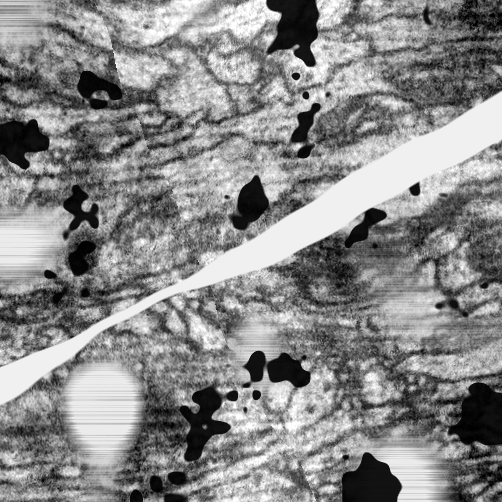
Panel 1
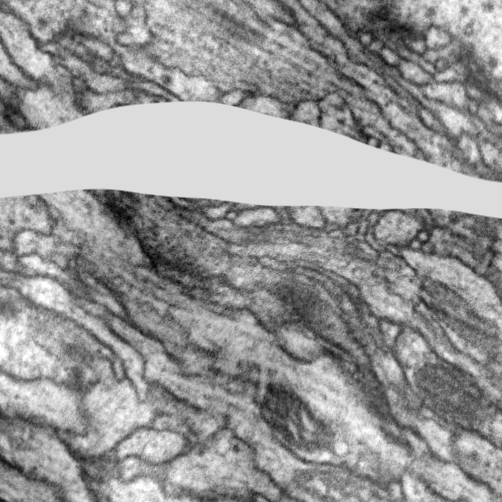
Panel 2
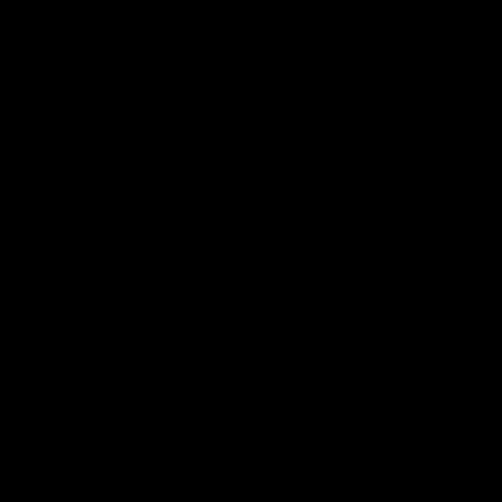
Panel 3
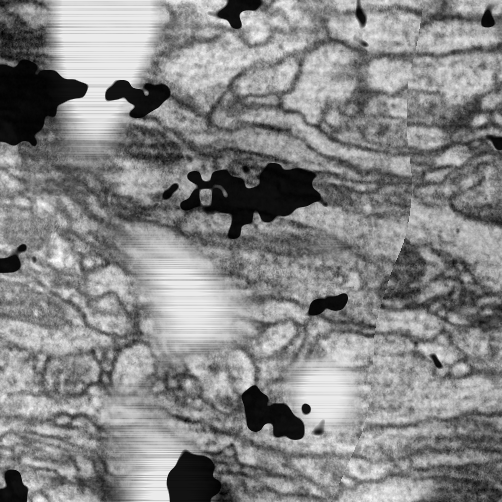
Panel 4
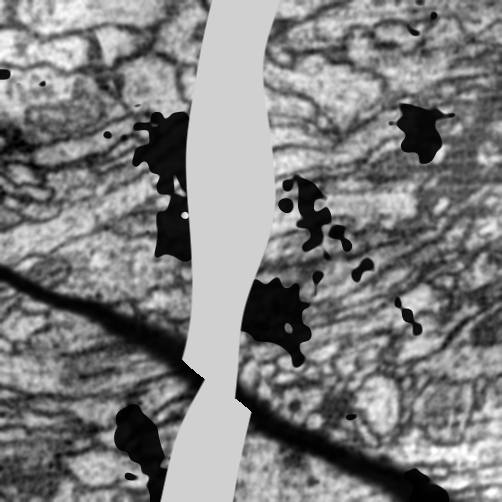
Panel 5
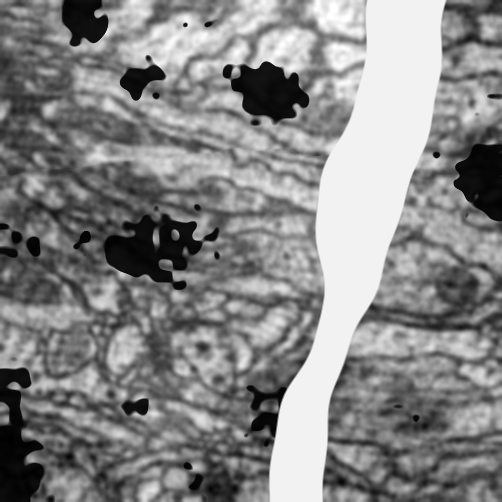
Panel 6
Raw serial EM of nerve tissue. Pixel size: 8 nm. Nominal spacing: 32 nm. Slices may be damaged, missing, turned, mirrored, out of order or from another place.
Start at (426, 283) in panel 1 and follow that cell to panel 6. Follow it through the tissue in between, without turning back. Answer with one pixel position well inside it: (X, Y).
(96, 249)

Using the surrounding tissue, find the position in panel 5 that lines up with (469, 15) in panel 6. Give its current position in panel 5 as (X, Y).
(11, 0)

